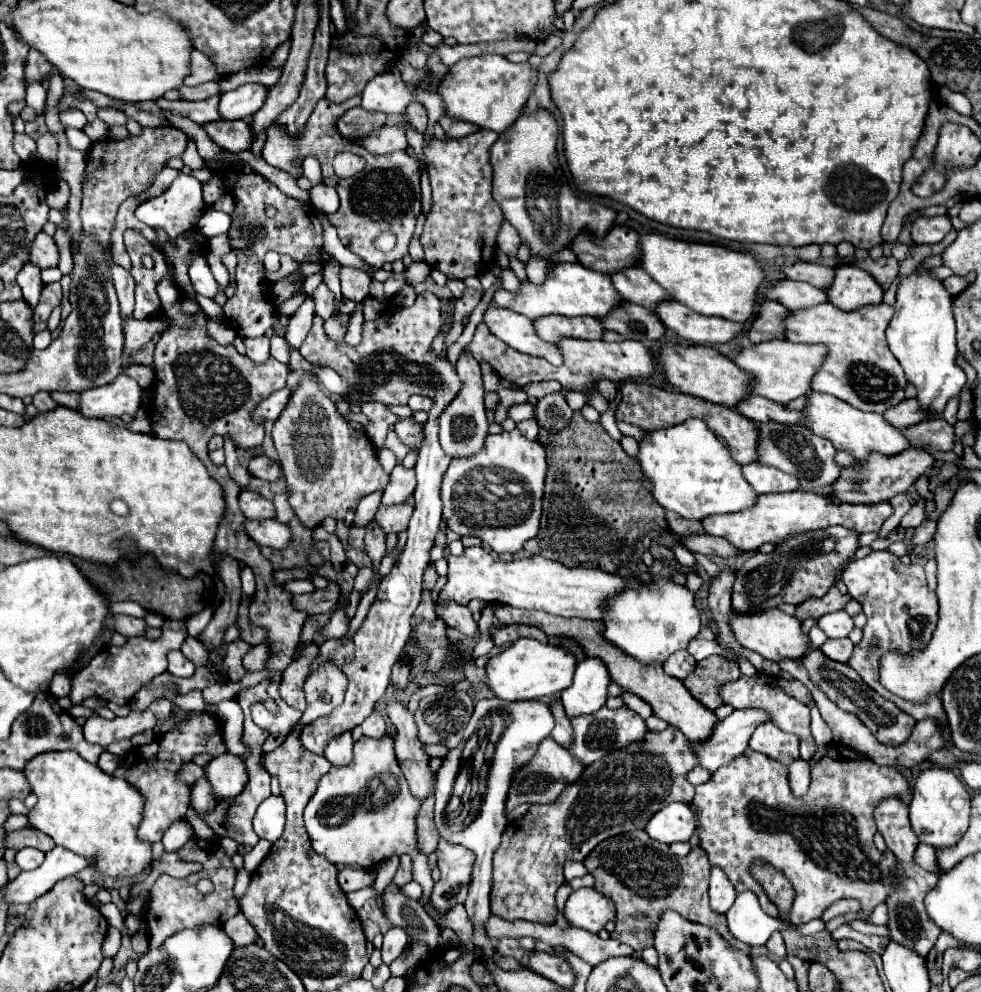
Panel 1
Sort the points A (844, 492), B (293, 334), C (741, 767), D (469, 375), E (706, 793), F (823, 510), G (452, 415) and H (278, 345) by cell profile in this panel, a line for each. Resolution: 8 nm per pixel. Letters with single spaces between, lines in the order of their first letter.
A
B
C E
D G
F
H

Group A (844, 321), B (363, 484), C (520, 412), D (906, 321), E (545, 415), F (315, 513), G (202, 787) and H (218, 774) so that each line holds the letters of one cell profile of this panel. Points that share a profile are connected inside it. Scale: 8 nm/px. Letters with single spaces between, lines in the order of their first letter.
A
B F
C
D
E
G
H

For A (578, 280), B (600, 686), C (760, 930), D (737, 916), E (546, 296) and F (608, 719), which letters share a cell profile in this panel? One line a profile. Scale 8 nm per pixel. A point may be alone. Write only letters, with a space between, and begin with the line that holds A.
A E
B
C D
F

